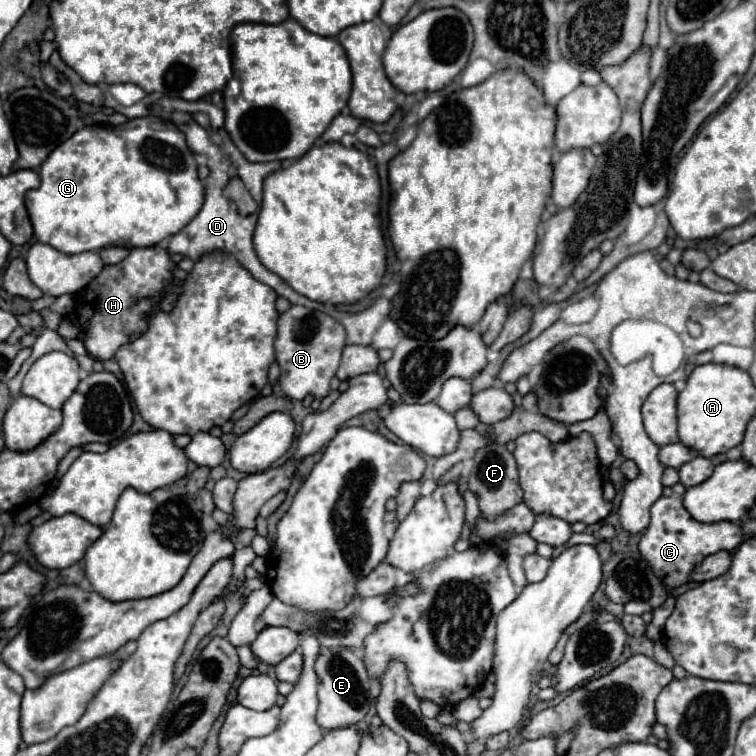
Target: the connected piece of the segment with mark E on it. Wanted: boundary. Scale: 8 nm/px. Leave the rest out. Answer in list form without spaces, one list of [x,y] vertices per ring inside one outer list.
[[[344,648],[338,654],[334,652],[322,652],[316,660],[316,676],[318,676],[318,714],[316,722],[324,730],[338,730],[358,724],[370,710],[372,696],[370,696],[370,676],[366,672],[366,666],[362,658],[358,658],[352,650]]]

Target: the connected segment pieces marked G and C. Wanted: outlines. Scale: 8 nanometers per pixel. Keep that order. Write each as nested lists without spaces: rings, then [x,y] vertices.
[[[146,116],[146,118],[136,118],[130,120],[122,126],[116,128],[104,128],[104,126],[86,126],[82,130],[78,130],[72,138],[68,138],[68,142],[62,142],[40,166],[40,178],[42,184],[36,190],[28,190],[26,194],[26,208],[34,226],[34,236],[38,242],[50,244],[56,250],[64,252],[64,254],[80,254],[80,252],[88,252],[88,250],[100,250],[106,246],[122,246],[122,248],[138,248],[138,246],[156,246],[160,240],[170,238],[172,234],[180,232],[200,210],[202,202],[204,202],[204,184],[198,180],[196,174],[196,158],[194,154],[188,150],[184,134],[170,122],[164,122],[160,118],[154,116]]]
[[[660,496],[652,504],[652,520],[640,538],[640,552],[644,560],[652,566],[654,574],[668,584],[668,588],[684,586],[688,582],[688,574],[698,566],[706,556],[716,554],[720,550],[734,550],[742,544],[744,534],[738,522],[714,522],[704,524],[694,520],[682,504],[680,496]]]

